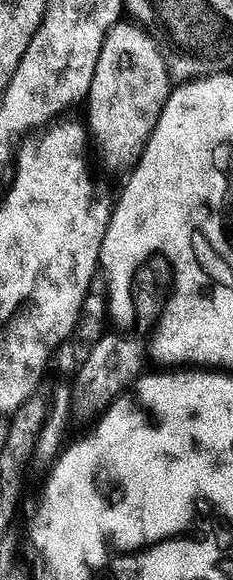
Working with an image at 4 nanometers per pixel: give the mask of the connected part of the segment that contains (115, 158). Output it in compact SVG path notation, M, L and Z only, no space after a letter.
M134 21L116 22L103 41L101 56L97 56L93 84L85 102L85 126L93 146L99 149L99 158L105 169L134 170L172 89L163 54L151 35Z

